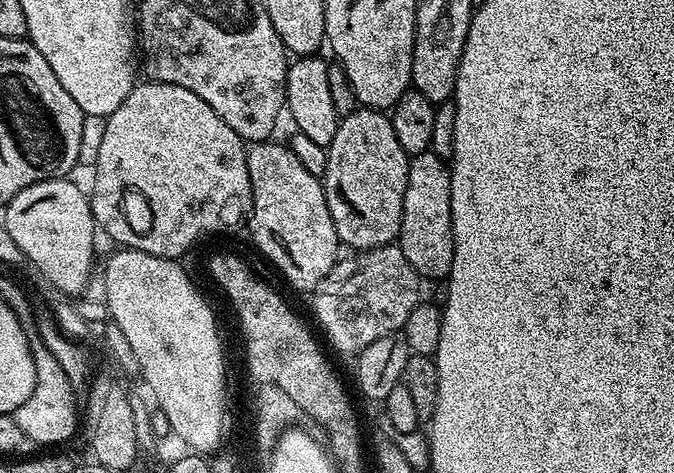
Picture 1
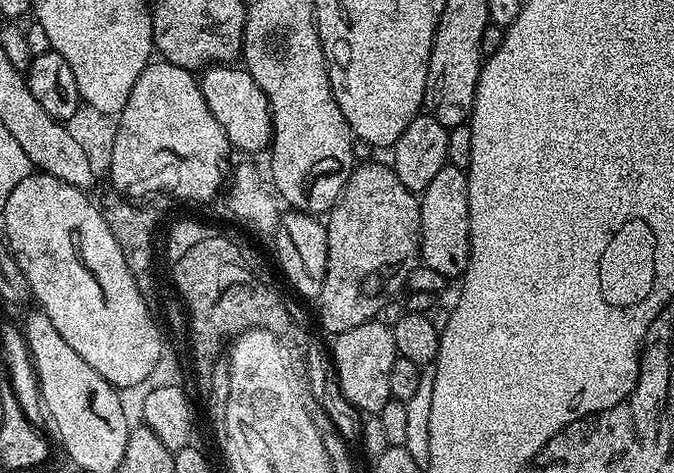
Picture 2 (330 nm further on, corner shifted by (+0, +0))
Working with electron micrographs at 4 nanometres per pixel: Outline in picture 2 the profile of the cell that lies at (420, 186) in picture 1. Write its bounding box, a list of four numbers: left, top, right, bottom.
[419,163,470,278]

